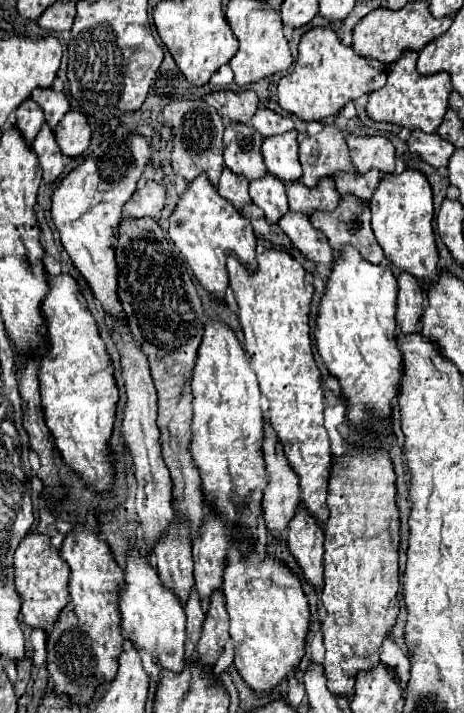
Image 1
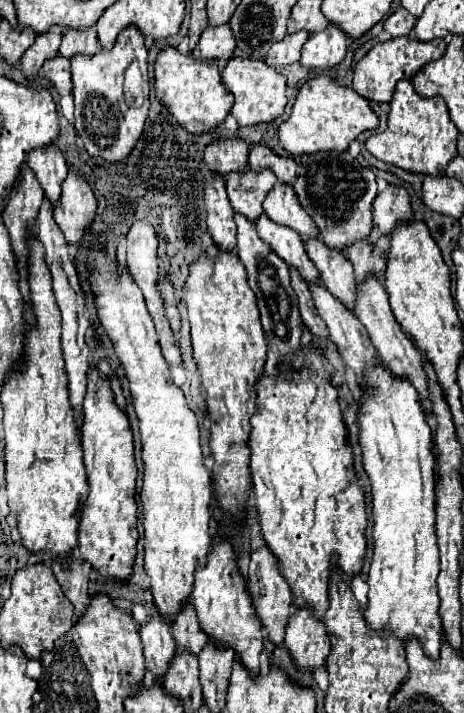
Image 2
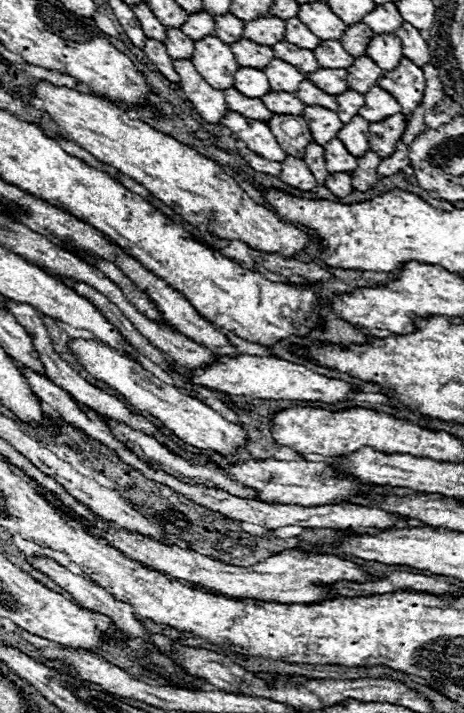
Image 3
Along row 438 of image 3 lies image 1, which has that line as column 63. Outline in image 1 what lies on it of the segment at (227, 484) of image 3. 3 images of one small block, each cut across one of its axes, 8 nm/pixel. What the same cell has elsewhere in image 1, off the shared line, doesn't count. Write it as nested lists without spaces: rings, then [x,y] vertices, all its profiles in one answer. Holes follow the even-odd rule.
[[[68,112],[56,128],[56,142],[62,156],[78,158],[90,146],[90,128],[86,116],[80,112]]]

